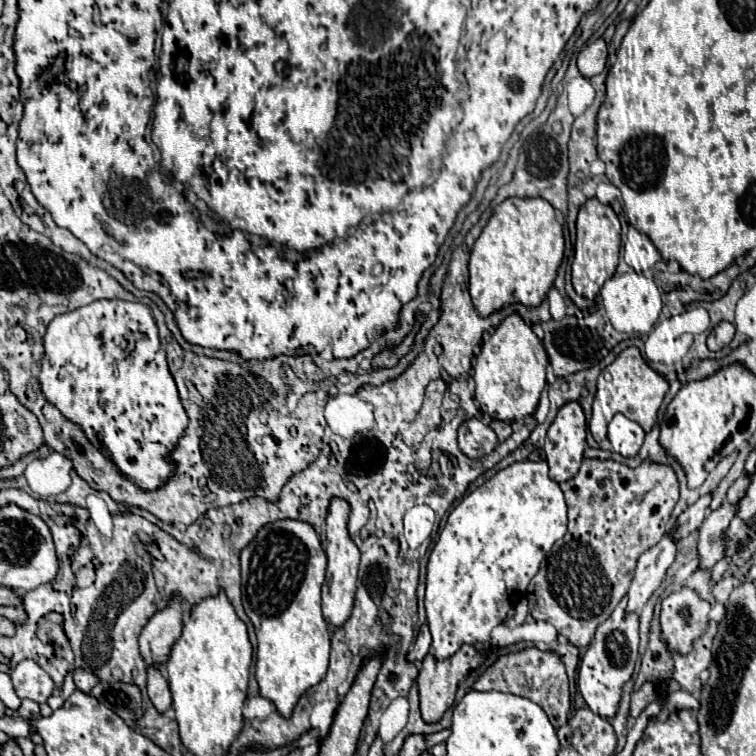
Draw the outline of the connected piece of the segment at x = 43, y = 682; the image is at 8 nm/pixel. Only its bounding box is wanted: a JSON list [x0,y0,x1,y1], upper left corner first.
[10,659,54,703]

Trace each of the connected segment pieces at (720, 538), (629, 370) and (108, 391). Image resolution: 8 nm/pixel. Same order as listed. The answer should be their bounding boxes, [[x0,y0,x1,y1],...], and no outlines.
[[696,503,736,569],[588,347,668,443],[36,299,188,491]]

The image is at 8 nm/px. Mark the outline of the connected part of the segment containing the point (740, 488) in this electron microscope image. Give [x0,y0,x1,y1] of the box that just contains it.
[726,475,750,503]

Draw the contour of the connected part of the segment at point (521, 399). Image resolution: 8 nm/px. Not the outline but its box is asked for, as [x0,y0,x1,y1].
[474,313,548,423]

